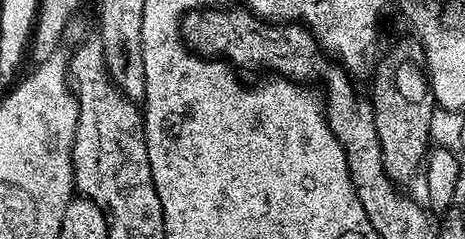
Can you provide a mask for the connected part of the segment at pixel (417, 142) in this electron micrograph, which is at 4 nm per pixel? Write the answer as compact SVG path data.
M409 36L394 43L388 55L382 58L375 63L376 75L372 78L370 93L374 128L378 128L382 148L382 164L392 182L403 184L415 178L417 181L430 149L428 137L432 134L432 117L438 114L432 83L426 73L424 46Z

